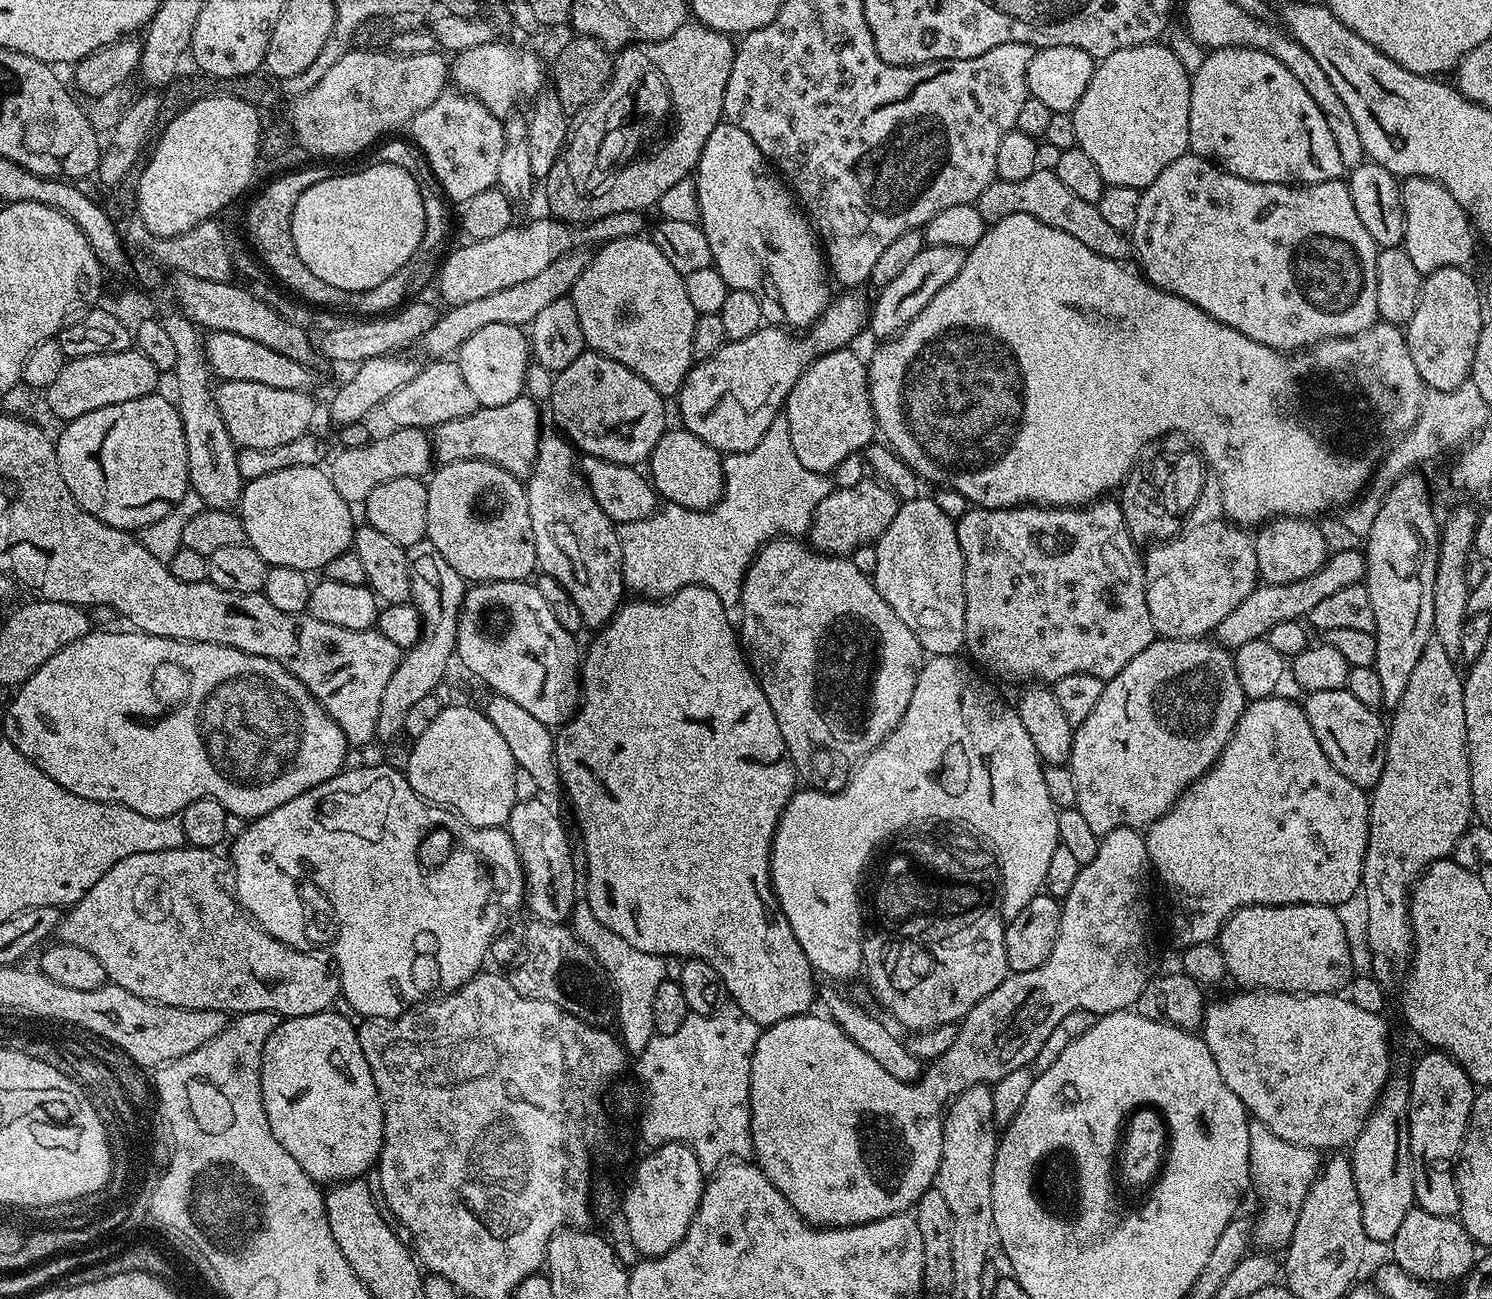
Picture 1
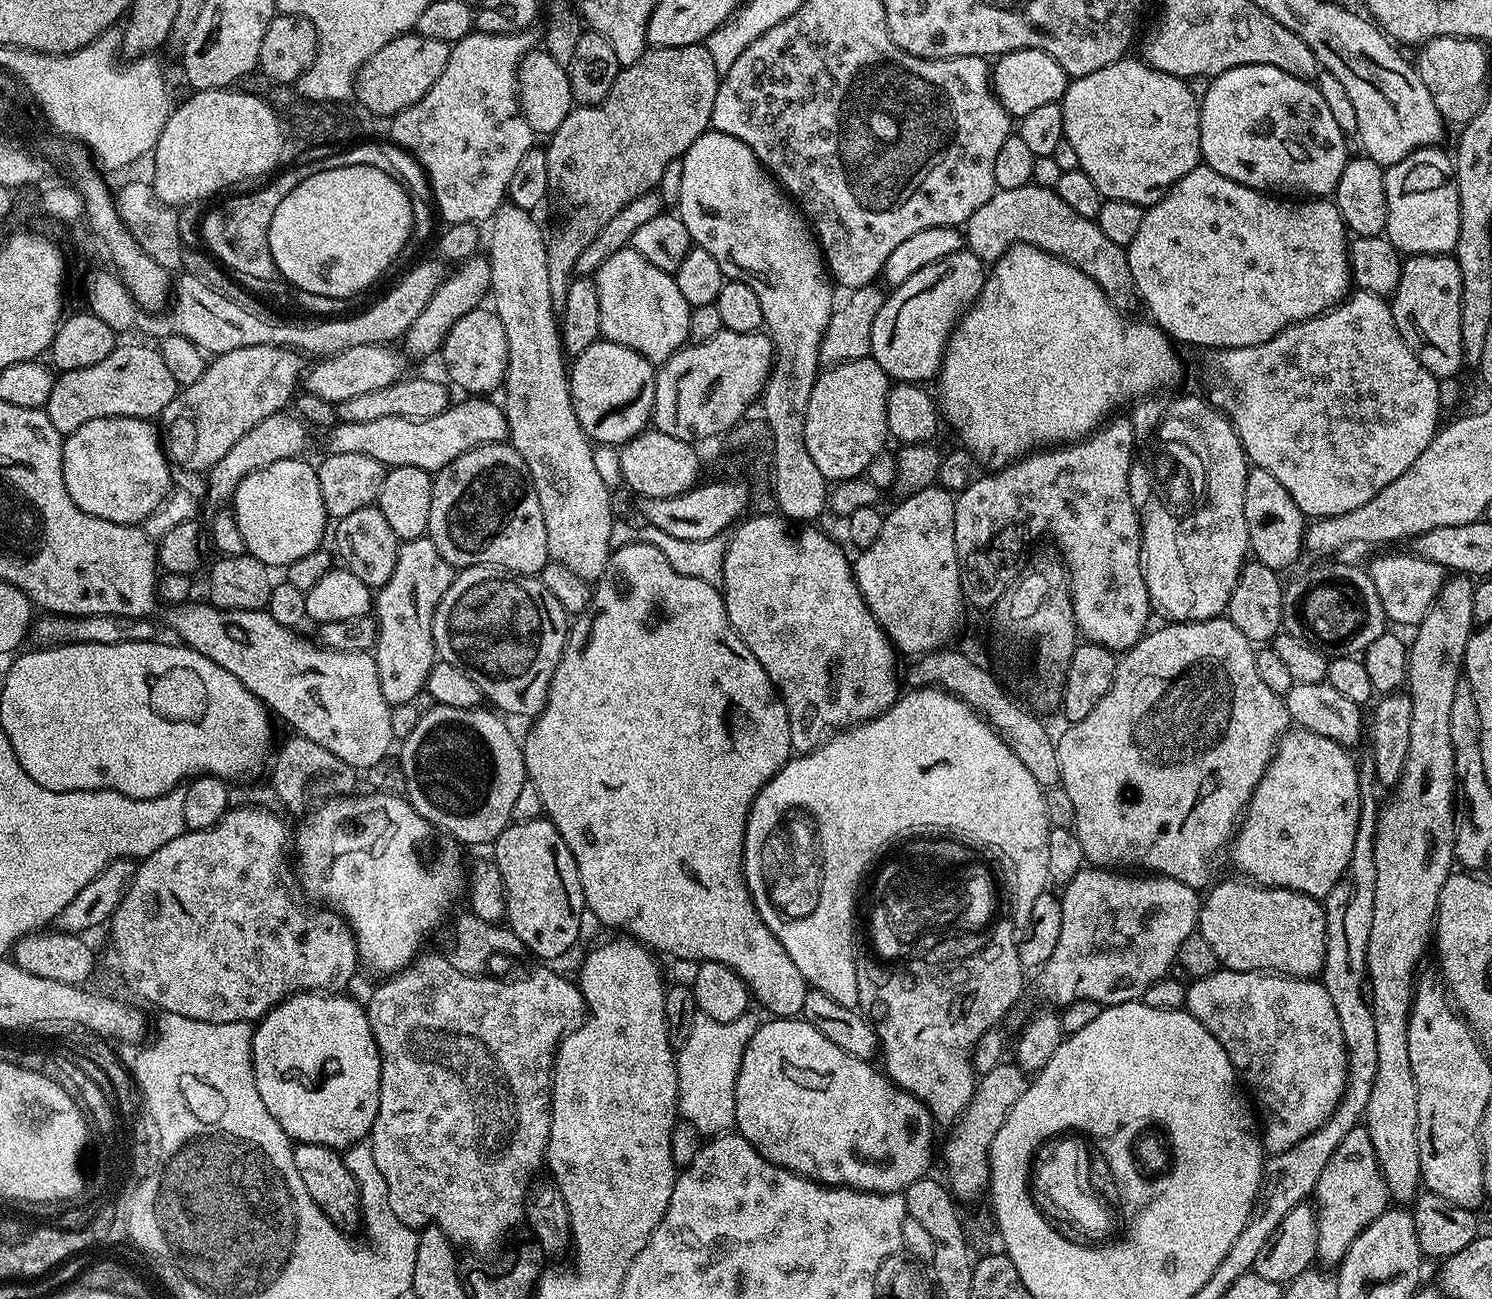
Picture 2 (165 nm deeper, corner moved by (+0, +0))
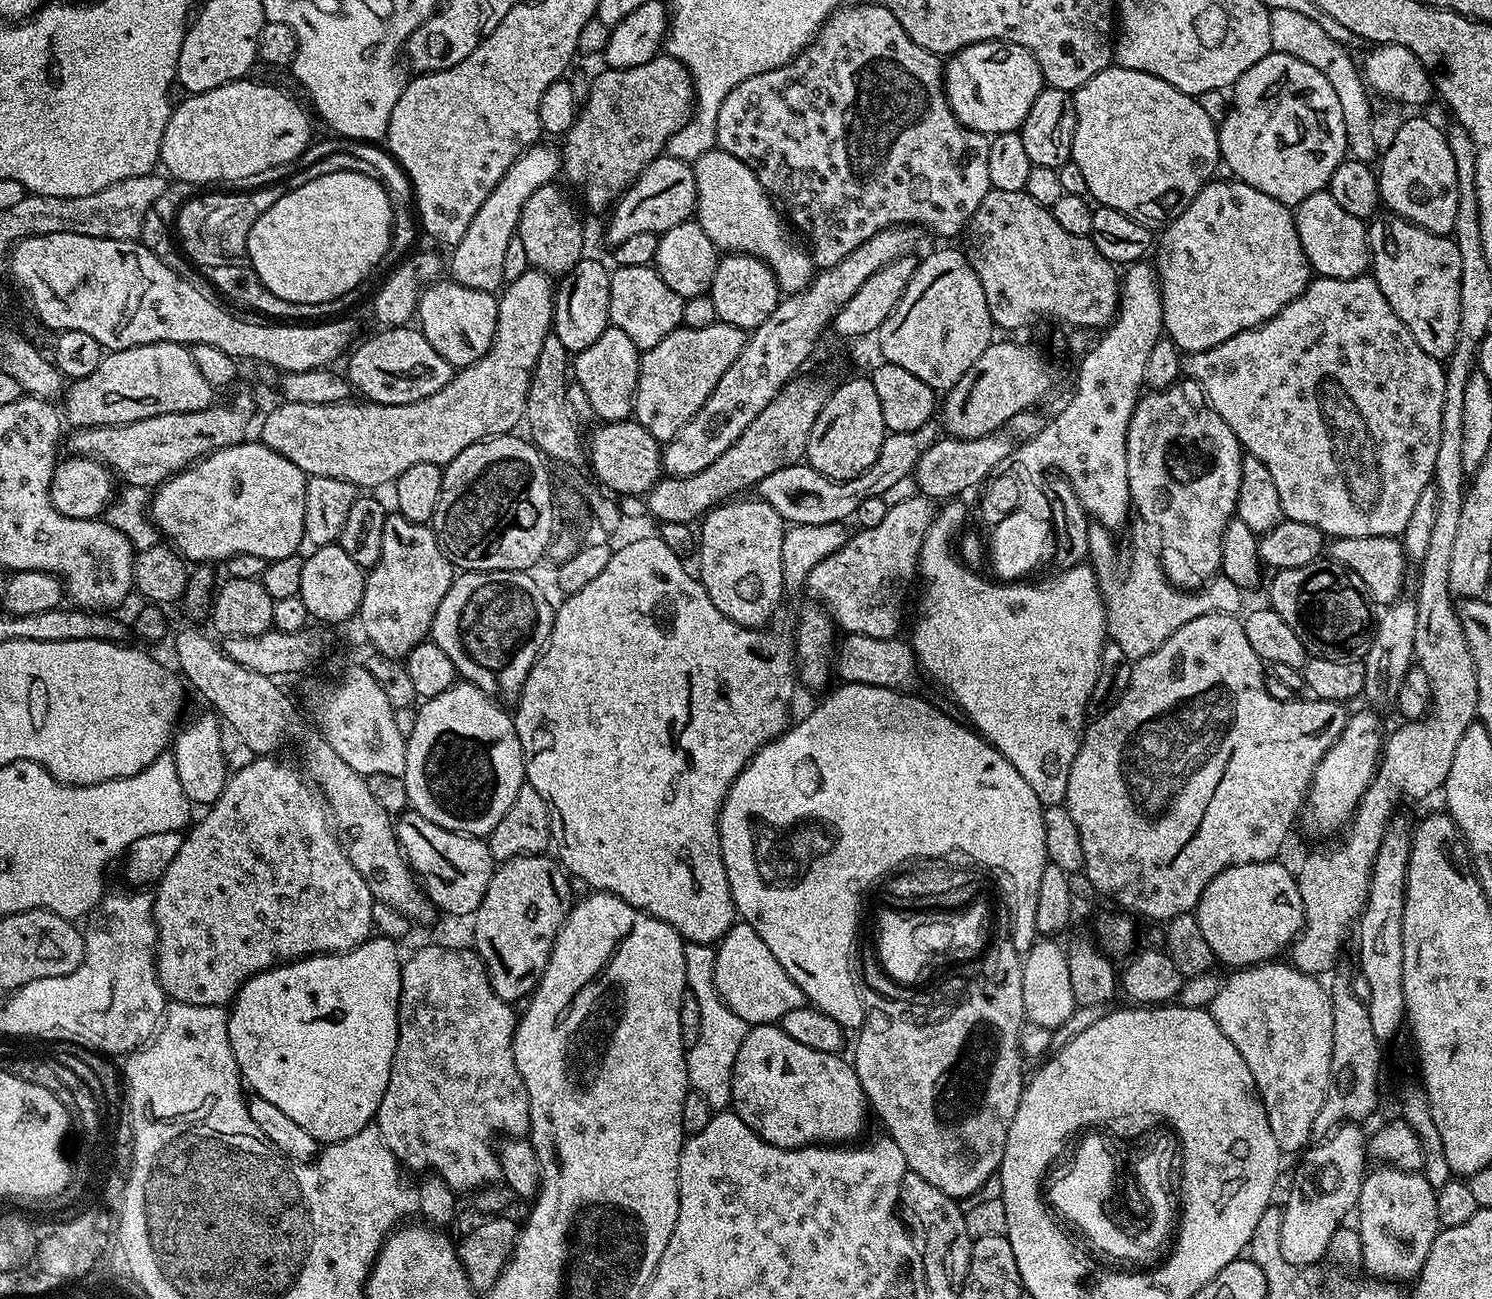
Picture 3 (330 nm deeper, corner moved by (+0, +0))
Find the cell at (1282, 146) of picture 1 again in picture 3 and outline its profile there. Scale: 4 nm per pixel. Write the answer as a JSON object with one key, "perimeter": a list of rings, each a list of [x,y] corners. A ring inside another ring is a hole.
{"perimeter":[[[1276,51],[1254,62],[1232,85],[1227,112],[1218,124],[1218,135],[1223,167],[1228,167],[1232,171],[1229,173],[1246,182],[1246,186],[1254,186],[1254,190],[1262,190],[1262,194],[1270,194],[1270,198],[1289,206],[1302,203],[1310,194],[1325,191],[1348,152],[1341,103],[1329,79],[1309,63]]]}

